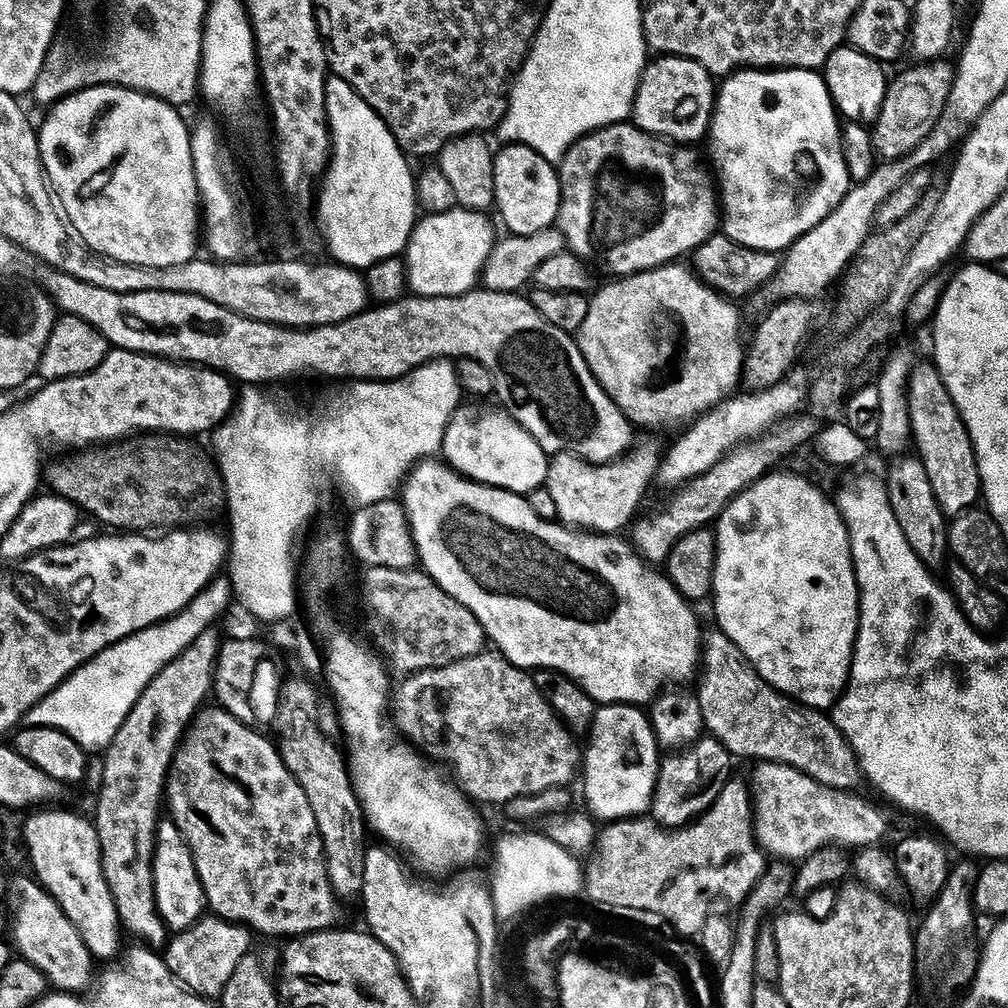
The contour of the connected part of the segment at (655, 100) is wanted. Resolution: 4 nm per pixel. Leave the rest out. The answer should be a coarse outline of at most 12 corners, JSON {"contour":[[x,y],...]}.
{"contour":[[679,54],[645,68],[631,123],[685,146],[709,135],[713,73]]}

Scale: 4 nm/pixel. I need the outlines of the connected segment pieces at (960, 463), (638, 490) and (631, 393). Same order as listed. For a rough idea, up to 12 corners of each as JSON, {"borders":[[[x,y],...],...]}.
{"borders":[[[935,363],[908,380],[918,459],[945,517],[982,496],[976,451]],[[639,441],[590,465],[569,452],[549,465],[546,492],[567,527],[625,531],[665,449]],[[684,262],[613,279],[582,347],[633,425],[741,387],[740,312]]]}

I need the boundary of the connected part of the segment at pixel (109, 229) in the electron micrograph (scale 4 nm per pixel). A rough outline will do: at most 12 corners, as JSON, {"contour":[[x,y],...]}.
{"contour":[[87,88],[44,136],[94,132],[59,203],[92,251],[169,268],[202,228],[194,136],[146,92]]}

